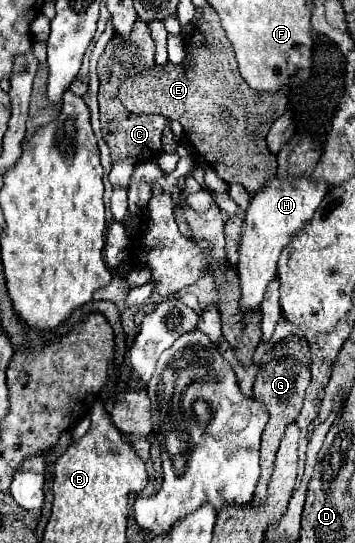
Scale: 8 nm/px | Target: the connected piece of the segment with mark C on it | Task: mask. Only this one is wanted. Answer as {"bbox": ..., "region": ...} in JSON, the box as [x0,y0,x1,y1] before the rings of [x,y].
{"bbox":[97,18,167,162],"region":[[[137,18],[133,32],[127,38],[113,36],[107,44],[105,52],[97,64],[99,76],[99,110],[101,110],[101,130],[103,138],[111,148],[111,160],[119,160],[123,156],[131,156],[135,162],[155,160],[161,154],[161,134],[167,124],[161,114],[131,114],[119,102],[119,82],[127,78],[127,74],[137,74],[139,70],[149,70],[155,64],[155,44],[151,40],[147,24]]]}

